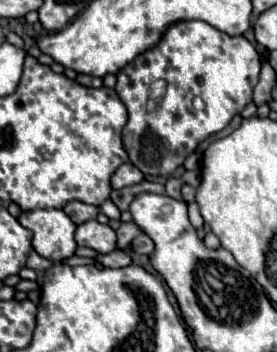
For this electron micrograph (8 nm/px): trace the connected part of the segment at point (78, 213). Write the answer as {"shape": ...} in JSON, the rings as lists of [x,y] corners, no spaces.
{"shape":[[[68,201],[62,209],[76,225],[88,221],[88,219],[96,219],[98,215],[98,207],[94,205],[88,205],[88,203],[82,203],[82,201]]]}

